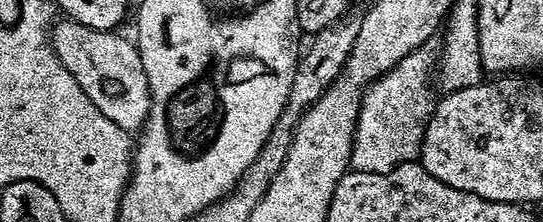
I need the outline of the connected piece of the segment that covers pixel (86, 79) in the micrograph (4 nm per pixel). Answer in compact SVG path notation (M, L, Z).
M62 18L51 31L50 43L60 62L64 62L68 74L80 82L80 90L96 102L100 114L104 114L104 118L112 118L116 126L134 134L145 125L150 115L150 87L137 43L133 39L125 40L118 34L114 30L96 30L92 26Z

